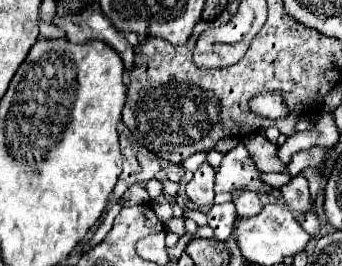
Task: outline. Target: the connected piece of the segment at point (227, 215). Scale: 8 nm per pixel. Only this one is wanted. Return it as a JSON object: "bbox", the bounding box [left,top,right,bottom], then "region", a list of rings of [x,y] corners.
{"bbox":[208,203,238,241],"region":[[[234,203],[213,204],[208,211],[208,225],[212,227],[218,241],[226,241],[229,238],[235,219],[238,217]]]}

